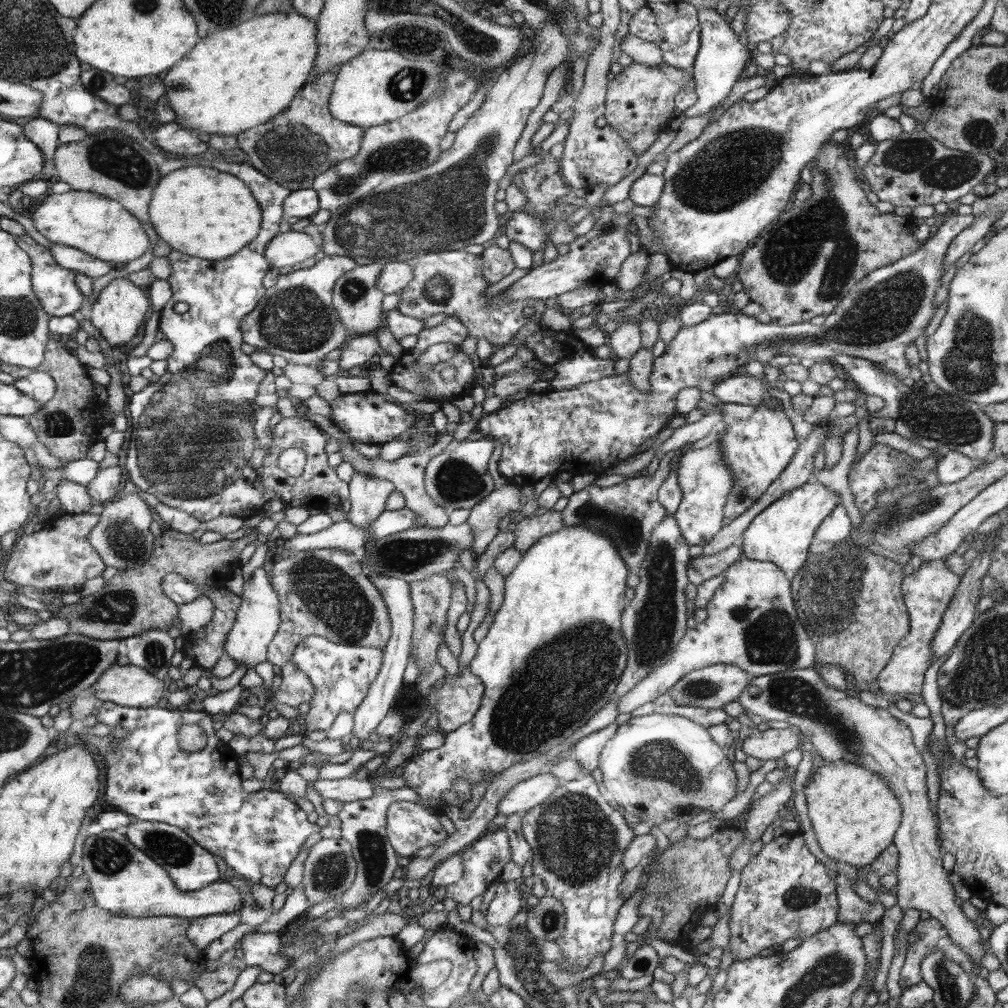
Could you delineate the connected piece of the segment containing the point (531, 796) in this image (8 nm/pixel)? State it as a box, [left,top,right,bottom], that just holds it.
[498,772,560,817]

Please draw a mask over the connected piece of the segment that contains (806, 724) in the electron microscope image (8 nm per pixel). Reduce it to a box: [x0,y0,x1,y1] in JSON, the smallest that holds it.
[737,668,988,963]

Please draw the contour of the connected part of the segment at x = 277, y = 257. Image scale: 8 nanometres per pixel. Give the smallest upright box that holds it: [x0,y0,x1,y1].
[264,232,318,268]

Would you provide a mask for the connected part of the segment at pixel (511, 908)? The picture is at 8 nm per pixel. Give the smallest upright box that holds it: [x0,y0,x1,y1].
[486,880,524,927]

